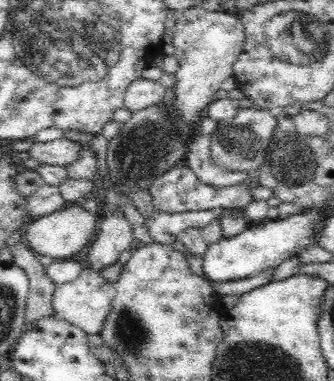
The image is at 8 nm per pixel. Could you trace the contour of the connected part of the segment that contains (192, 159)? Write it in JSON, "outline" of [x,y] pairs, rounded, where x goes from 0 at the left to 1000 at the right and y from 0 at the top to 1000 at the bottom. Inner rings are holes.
{"outline":[[[608,352],[590,354],[560,383],[548,430],[587,454],[599,478],[635,486],[641,493],[725,480],[746,454],[746,449],[689,451],[647,430],[632,412],[629,357]]]}

